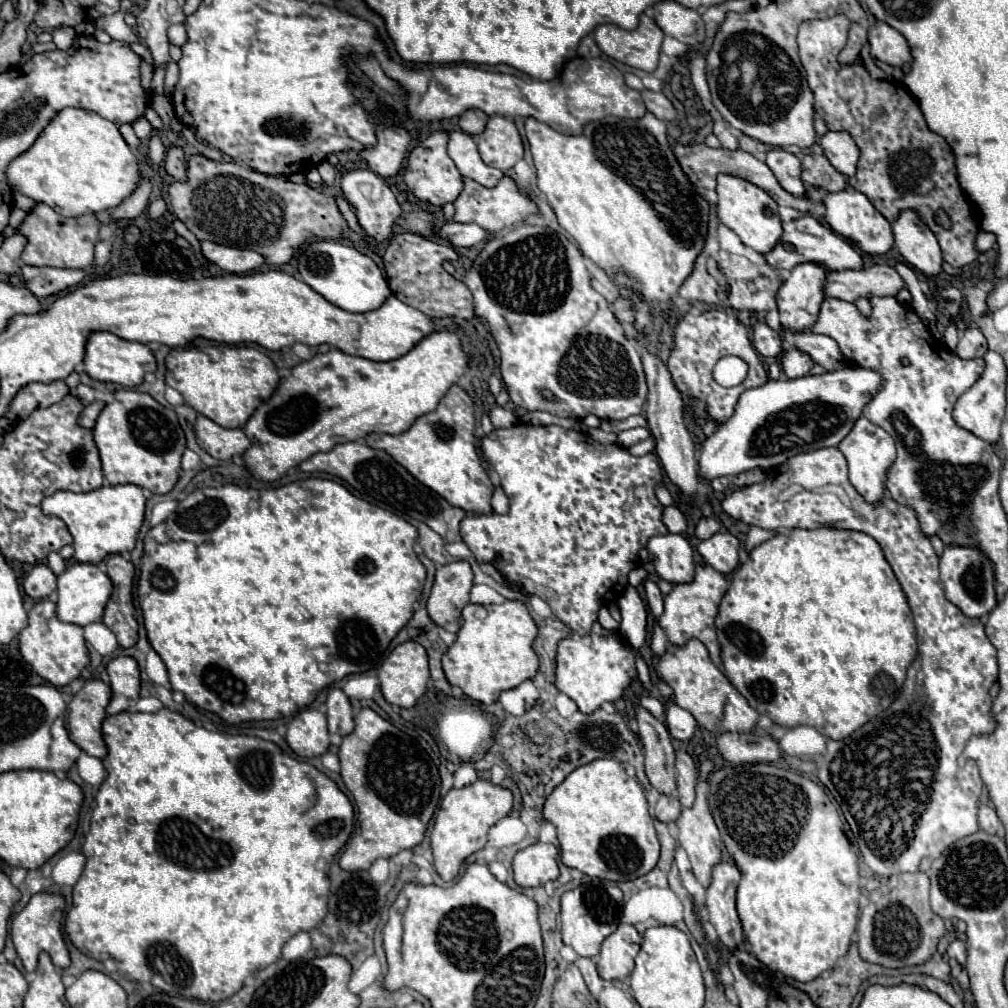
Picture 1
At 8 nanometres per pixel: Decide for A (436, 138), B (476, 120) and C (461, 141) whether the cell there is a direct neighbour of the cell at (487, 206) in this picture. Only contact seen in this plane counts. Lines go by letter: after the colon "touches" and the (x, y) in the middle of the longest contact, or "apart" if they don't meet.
A: touches (461, 190)
B: apart
C: touches (481, 184)

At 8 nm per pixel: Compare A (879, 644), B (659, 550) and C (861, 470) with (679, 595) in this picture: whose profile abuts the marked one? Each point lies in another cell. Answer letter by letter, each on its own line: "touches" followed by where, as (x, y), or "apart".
A: touches (715, 628)
B: touches (689, 580)
C: apart

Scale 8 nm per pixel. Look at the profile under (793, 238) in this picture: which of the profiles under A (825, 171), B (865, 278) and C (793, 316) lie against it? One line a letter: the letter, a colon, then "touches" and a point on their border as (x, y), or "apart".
A: apart
B: touches (846, 269)
C: touches (811, 261)

